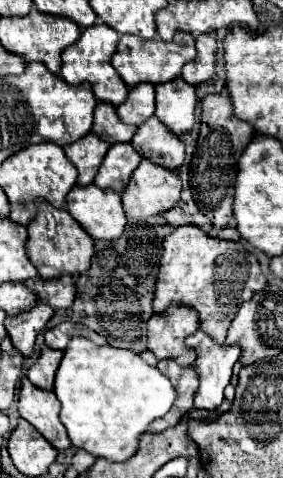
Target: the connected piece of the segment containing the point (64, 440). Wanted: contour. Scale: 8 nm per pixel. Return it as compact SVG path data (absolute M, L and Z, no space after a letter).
M22 379L18 413L22 419L32 423L58 451L64 451L70 447L70 441L62 421L58 419L58 411L60 405L54 391L42 391L30 383L30 379Z

